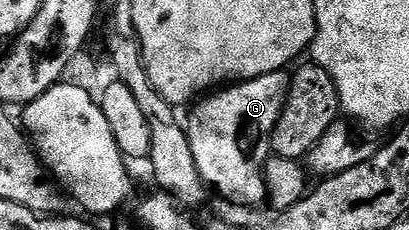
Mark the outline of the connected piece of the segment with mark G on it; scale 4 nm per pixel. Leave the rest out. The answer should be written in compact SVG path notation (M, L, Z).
M287 71L262 74L253 80L229 83L191 105L192 113L189 114L188 120L186 116L190 150L194 150L198 174L204 179L205 184L214 189L215 195L217 192L222 199L229 200L232 204L241 204L244 208L252 208L255 204L268 200L268 183L264 181L264 168L268 164L268 157L273 155L274 126L278 126L278 118L284 109L288 88L291 85L292 77Z

